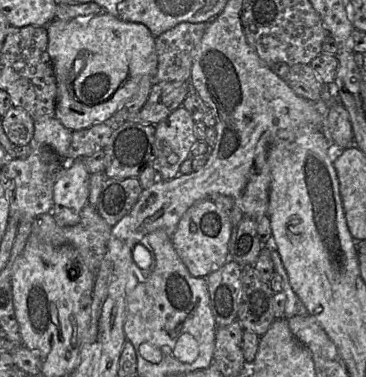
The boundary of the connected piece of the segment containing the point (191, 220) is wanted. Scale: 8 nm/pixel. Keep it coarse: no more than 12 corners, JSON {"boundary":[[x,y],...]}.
{"boundary":[[210,199],[184,213],[171,238],[193,277],[227,262],[232,227]]}

